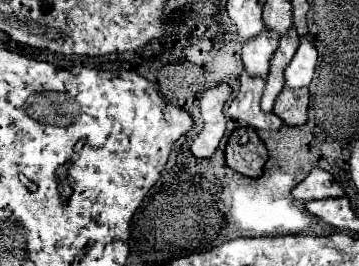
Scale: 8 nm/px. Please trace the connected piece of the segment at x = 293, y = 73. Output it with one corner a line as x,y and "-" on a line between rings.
305,35
301,37
301,43
295,51
295,57
285,69
285,83
289,87
307,87
313,79
315,73
315,63
317,63
317,49
311,43
311,39

